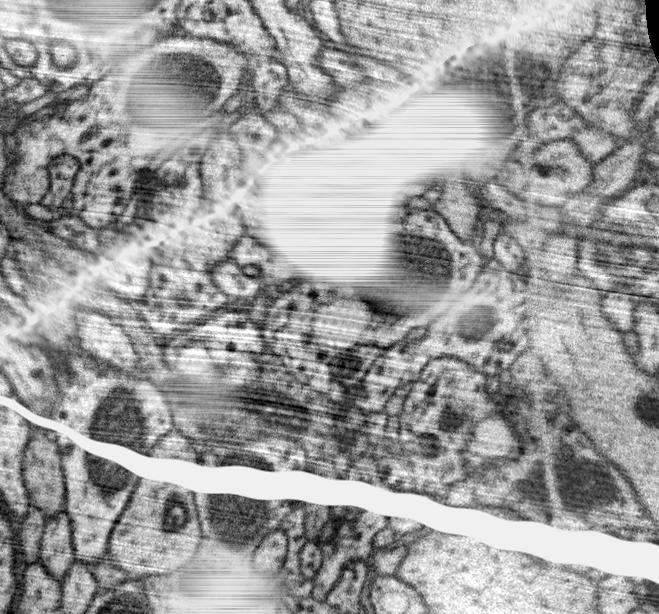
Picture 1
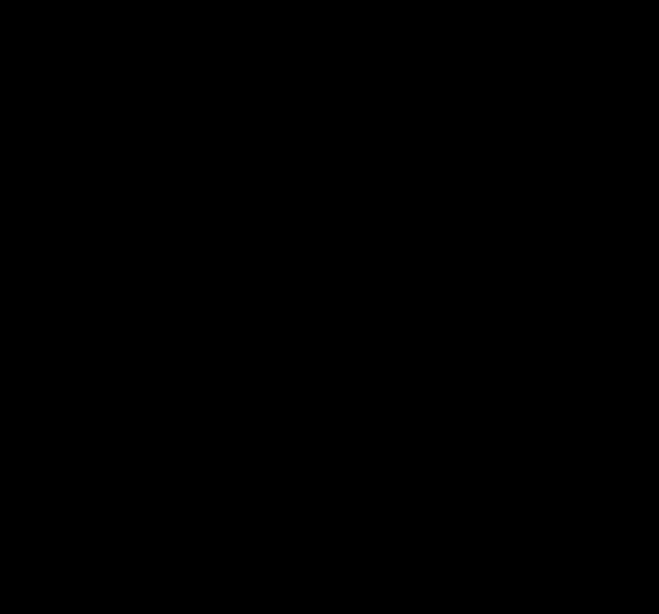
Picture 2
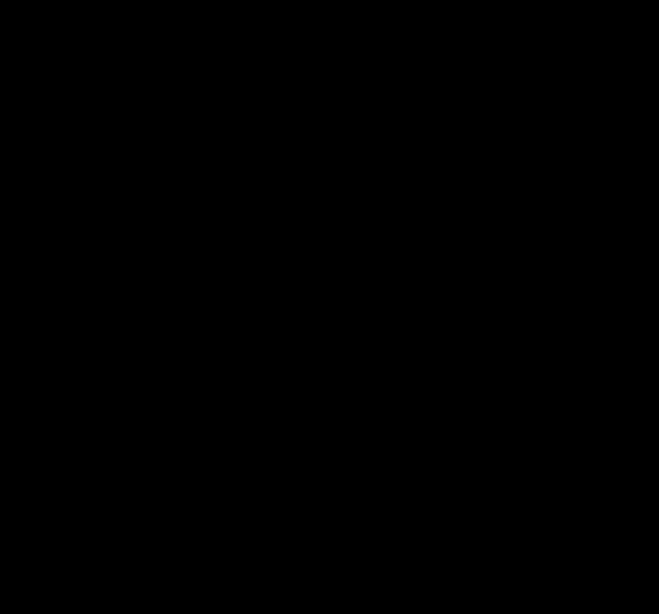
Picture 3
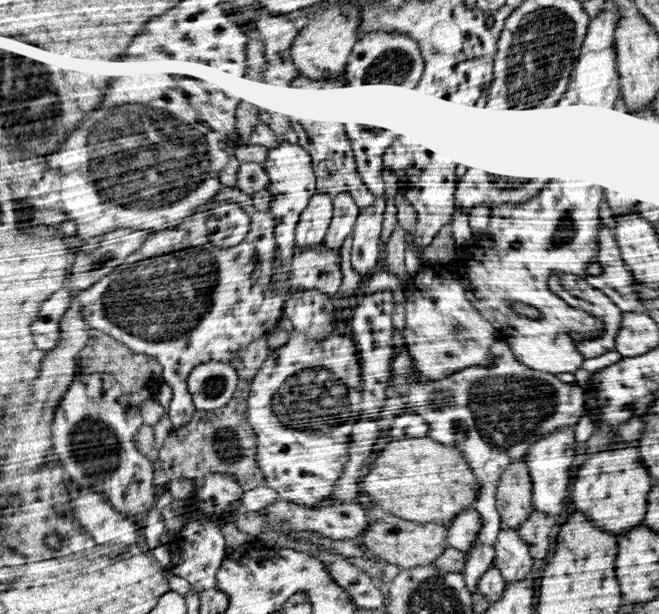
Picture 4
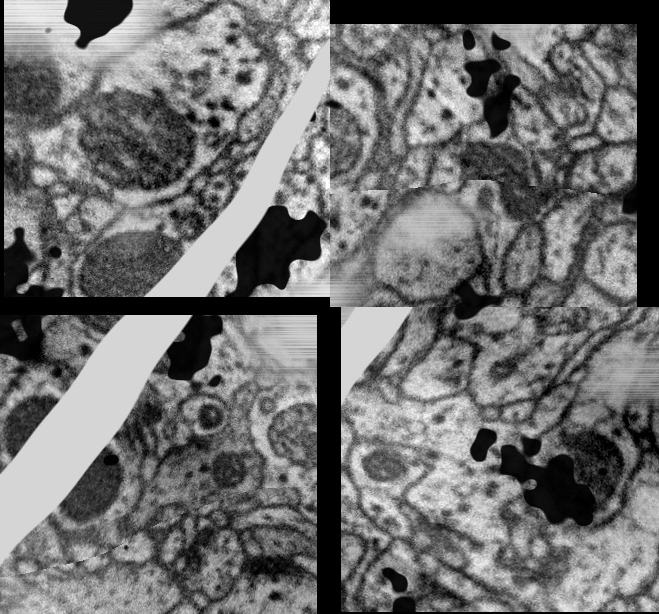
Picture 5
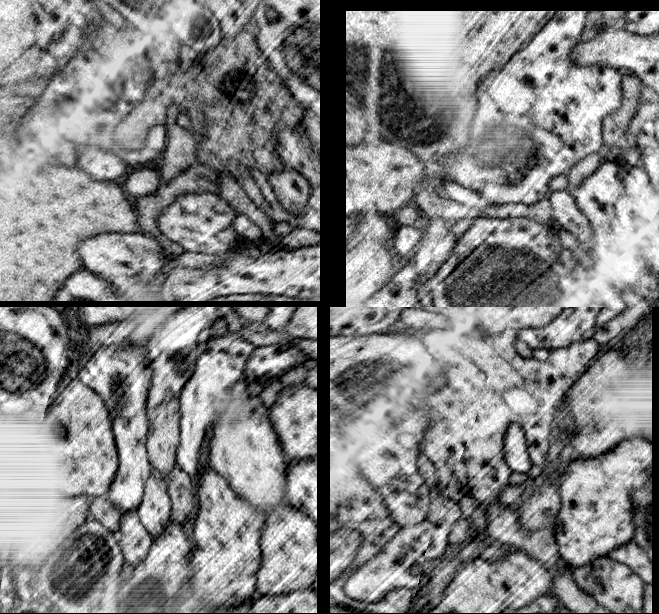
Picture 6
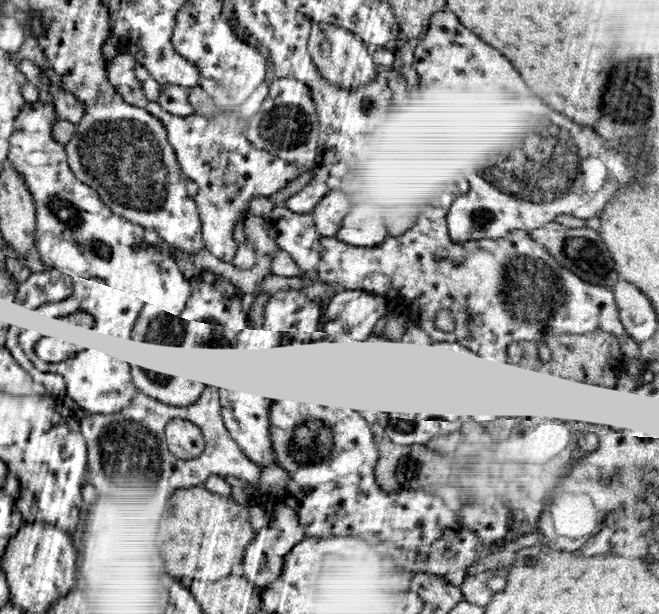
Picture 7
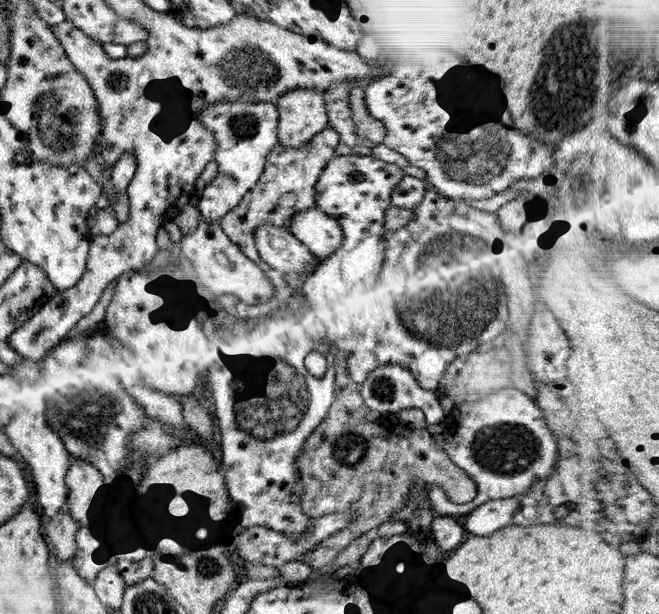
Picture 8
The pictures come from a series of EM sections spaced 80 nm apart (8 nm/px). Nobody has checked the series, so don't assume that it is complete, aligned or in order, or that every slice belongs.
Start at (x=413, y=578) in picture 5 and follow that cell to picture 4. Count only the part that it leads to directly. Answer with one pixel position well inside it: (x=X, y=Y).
(x=366, y=251)

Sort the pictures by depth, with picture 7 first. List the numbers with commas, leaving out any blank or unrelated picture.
7, 4, 5, 8, 6, 1

